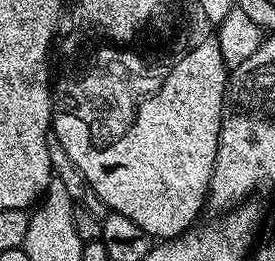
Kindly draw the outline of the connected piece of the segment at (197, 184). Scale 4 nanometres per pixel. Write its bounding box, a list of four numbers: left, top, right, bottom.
[51,43,230,239]

